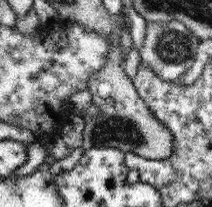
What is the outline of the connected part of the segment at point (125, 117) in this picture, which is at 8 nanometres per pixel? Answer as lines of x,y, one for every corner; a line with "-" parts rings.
120,44
111,49
110,63
102,68
97,74
91,75
89,79
89,91
93,102
100,108
99,117
90,117
84,131
82,131
82,143
84,149
111,147
123,152
134,152
146,159
166,159
170,157
174,136
166,126
162,126
146,102
138,95
138,90
126,76
122,69
122,53

